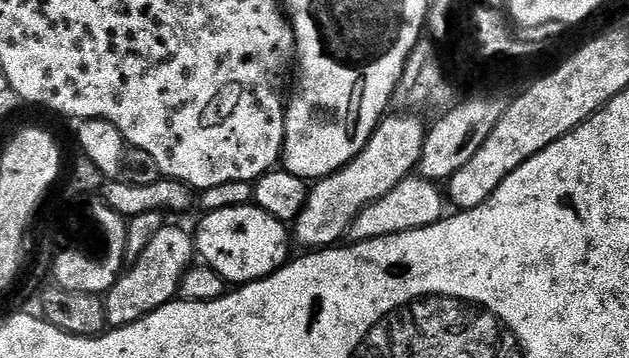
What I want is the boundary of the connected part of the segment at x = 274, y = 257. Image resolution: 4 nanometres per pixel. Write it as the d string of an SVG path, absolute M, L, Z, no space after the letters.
M251 203L240 207L224 207L220 211L206 213L203 218L198 225L198 233L193 234L197 256L205 264L212 266L231 286L247 285L249 281L262 281L291 260L292 233L287 222L268 215L268 211L264 211L259 205Z

